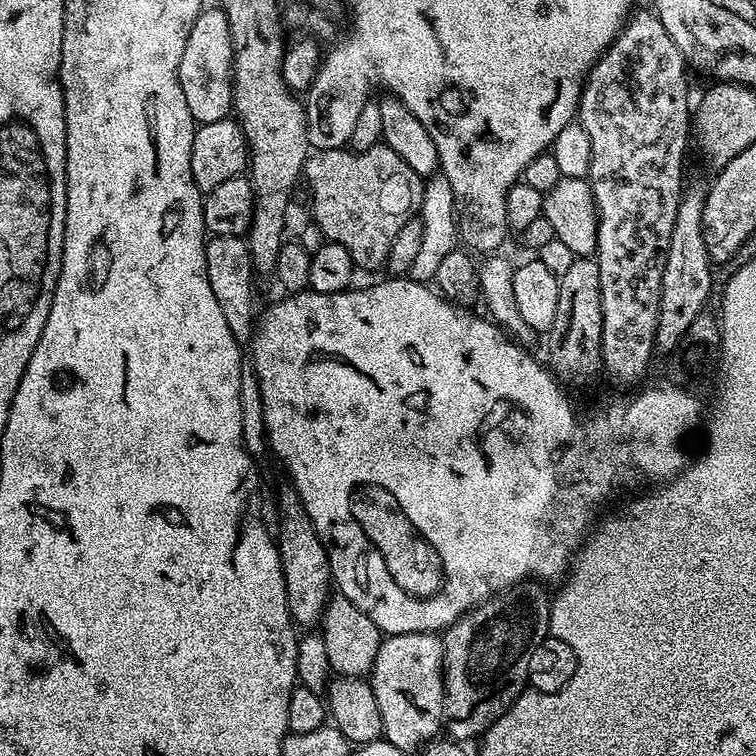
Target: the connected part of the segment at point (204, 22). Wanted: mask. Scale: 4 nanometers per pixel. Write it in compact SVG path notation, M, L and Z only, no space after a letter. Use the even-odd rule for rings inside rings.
M212 6L201 11L200 17L190 30L190 38L186 38L186 50L182 50L182 62L178 66L178 78L182 86L182 94L186 94L186 106L190 106L190 114L197 125L229 119L232 106L232 35L228 29L228 20L219 7Z

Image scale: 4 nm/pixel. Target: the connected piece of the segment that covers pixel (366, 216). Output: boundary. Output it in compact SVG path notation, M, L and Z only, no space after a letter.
M381 142L375 144L370 150L362 150L361 152L353 152L351 150L345 150L344 148L321 148L313 151L308 157L308 161L304 163L304 170L302 173L303 179L308 180L308 192L312 195L312 216L311 219L315 223L320 224L322 234L325 241L337 244L338 246L346 246L346 250L350 250L350 258L356 264L357 269L363 270L364 268L368 272L372 272L375 268L383 269L388 262L388 255L390 254L390 242L394 242L395 236L398 234L398 230L402 230L402 226L407 220L413 219L420 211L420 203L422 202L422 194L424 193L424 180L415 173L394 152L394 150L388 148L388 145Z

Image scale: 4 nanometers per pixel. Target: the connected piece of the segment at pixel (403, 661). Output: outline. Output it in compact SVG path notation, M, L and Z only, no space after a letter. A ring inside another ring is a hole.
M411 632L410 634L398 634L397 636L385 635L381 639L378 658L374 662L370 673L370 683L374 698L378 702L378 710L382 714L382 722L384 723L383 739L390 741L398 750L402 750L406 754L415 753L417 749L427 744L428 741L435 740L441 735L442 725L444 723L444 641L437 633Z

